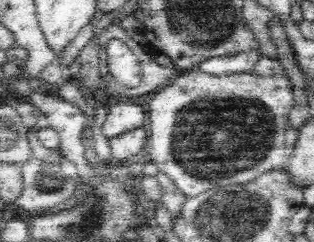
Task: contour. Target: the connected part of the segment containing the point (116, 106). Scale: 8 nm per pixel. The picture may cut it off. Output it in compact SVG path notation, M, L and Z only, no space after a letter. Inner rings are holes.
M117 101L108 105L104 124L98 132L109 140L132 129L143 128L146 114L139 101Z

